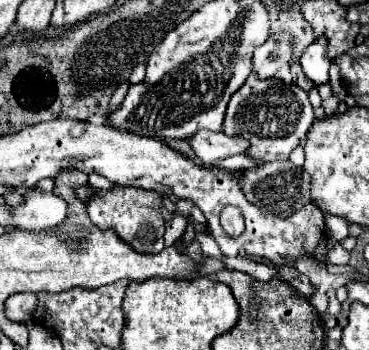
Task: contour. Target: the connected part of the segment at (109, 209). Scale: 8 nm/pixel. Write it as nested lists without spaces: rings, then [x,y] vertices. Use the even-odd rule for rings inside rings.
[[[115,186],[113,190],[99,192],[87,204],[87,214],[91,222],[103,230],[113,230],[123,242],[133,246],[135,252],[141,254],[155,254],[161,252],[163,246],[163,232],[165,220],[161,216],[161,194],[141,190],[141,188],[125,188]]]

